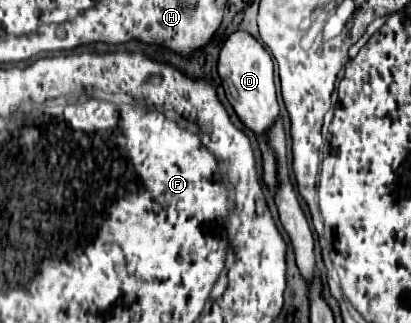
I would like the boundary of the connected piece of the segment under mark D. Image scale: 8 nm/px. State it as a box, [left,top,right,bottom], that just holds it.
[219,30,279,192]

